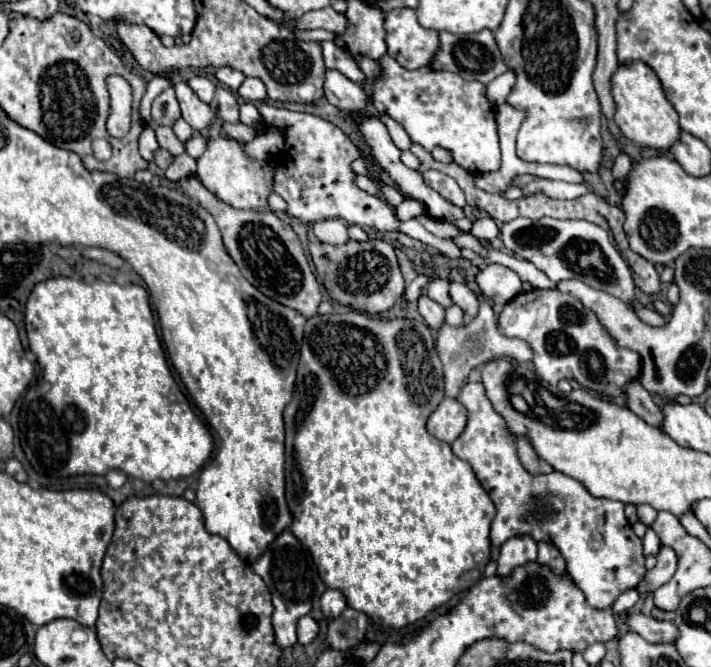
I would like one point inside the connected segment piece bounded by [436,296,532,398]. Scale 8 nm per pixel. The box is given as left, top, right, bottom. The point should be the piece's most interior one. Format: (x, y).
(460, 349)

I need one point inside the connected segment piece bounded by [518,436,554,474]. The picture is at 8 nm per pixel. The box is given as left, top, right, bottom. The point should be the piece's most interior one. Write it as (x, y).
(530, 461)

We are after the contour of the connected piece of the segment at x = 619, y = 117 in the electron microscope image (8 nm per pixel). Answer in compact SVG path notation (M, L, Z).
M630 62L630 66L620 66L616 78L612 78L612 96L616 102L614 120L628 140L664 154L680 138L678 114L666 100L660 80L644 62Z

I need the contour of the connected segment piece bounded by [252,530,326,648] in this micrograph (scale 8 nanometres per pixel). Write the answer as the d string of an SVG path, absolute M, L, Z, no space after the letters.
M284 530L274 538L274 542L266 548L266 552L260 554L260 558L256 560L256 564L252 564L252 568L268 584L272 594L272 604L274 604L272 624L276 632L276 644L280 648L294 646L298 618L308 614L312 610L312 598L316 598L326 590L310 558L310 552L300 544L300 540L290 530Z

